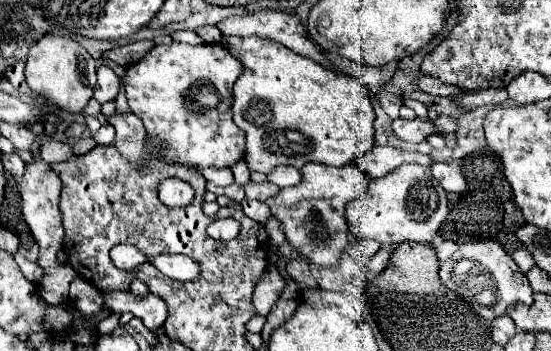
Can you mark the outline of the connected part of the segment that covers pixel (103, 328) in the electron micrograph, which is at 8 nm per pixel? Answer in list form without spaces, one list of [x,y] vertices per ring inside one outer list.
[[[112,312],[109,317],[102,320],[97,329],[100,335],[107,335],[113,332],[119,326],[121,313]]]

